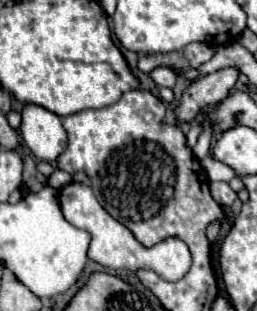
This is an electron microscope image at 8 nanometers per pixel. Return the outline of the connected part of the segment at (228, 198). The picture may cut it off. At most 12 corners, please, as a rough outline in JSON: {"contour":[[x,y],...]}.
{"contour":[[211,183],[211,195],[221,207],[233,205],[237,193],[229,183]]}

